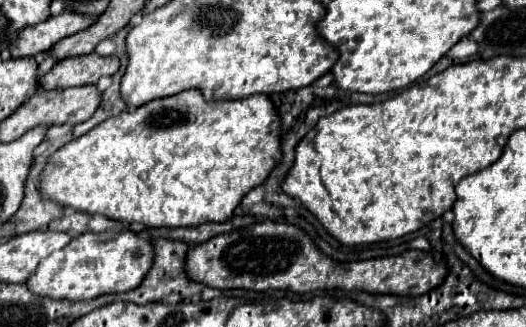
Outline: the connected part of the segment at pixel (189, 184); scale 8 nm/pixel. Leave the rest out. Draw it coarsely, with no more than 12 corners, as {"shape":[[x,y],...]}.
{"shape":[[269,95],[155,99],[51,155],[43,197],[227,221],[281,163]]}

